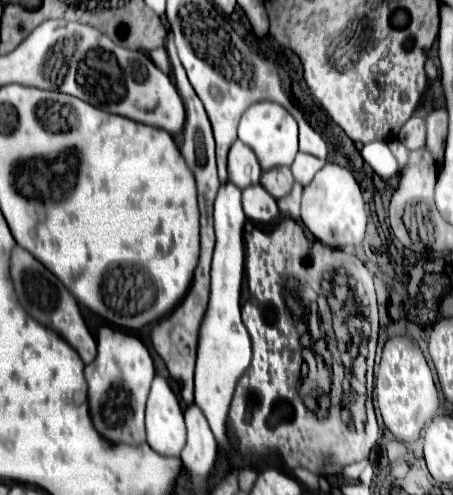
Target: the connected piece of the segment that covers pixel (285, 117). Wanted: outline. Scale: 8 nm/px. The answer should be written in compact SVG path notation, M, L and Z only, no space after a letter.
M276 102L252 104L240 118L238 138L254 150L264 172L270 168L278 168L278 166L290 166L298 152L298 124L286 112L286 108L282 108Z

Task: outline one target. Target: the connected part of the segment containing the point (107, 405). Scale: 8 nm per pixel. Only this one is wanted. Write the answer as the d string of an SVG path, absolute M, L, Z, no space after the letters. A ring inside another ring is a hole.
M102 326L98 330L98 356L84 370L90 398L90 418L110 442L140 444L146 440L144 432L144 406L154 378L154 362L148 348L134 336Z

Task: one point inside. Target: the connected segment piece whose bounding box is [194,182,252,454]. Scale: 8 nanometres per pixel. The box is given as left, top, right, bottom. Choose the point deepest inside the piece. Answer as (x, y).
(224, 349)

